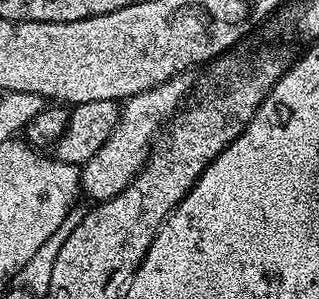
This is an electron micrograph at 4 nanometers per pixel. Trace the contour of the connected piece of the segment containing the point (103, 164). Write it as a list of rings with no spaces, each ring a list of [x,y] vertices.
[[[184,74],[175,76],[123,101],[118,126],[114,126],[110,138],[106,138],[98,154],[94,154],[94,158],[90,158],[80,168],[80,186],[85,197],[88,195],[92,202],[109,200],[122,194],[122,190],[130,186],[132,179],[142,171],[145,162],[148,161],[152,145],[161,135],[162,129],[189,99],[188,78]]]

